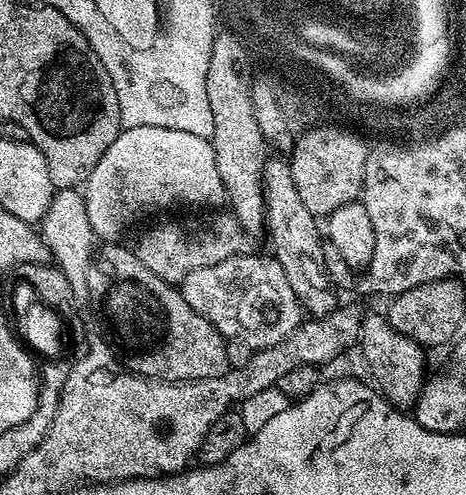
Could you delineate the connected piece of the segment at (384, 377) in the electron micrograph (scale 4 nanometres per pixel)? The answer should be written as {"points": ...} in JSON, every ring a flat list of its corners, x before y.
{"points":[[367,313,362,320,360,347,362,354,366,357,366,362,370,365,370,370,374,373,373,381,377,389,387,402,399,408,413,407,418,401,418,393,422,391,424,377,422,378,422,365,426,358,423,347,413,342,408,336,396,332,386,321,385,313]]}

